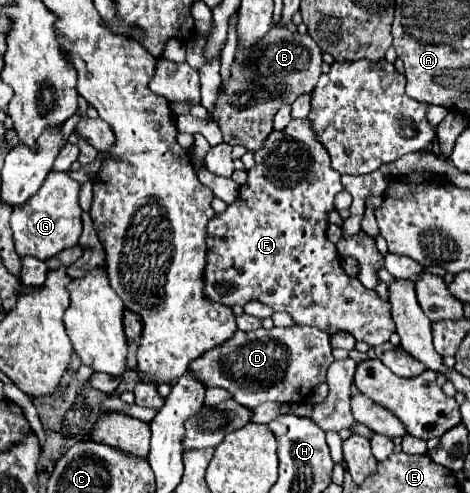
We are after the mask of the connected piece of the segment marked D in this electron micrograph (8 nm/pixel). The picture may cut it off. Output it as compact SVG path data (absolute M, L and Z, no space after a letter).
M257 328L251 332L237 330L235 336L211 350L207 350L199 360L191 362L191 368L207 388L217 386L231 392L231 396L247 406L255 408L267 400L297 404L303 402L315 386L325 382L325 372L333 362L329 334L309 328Z

